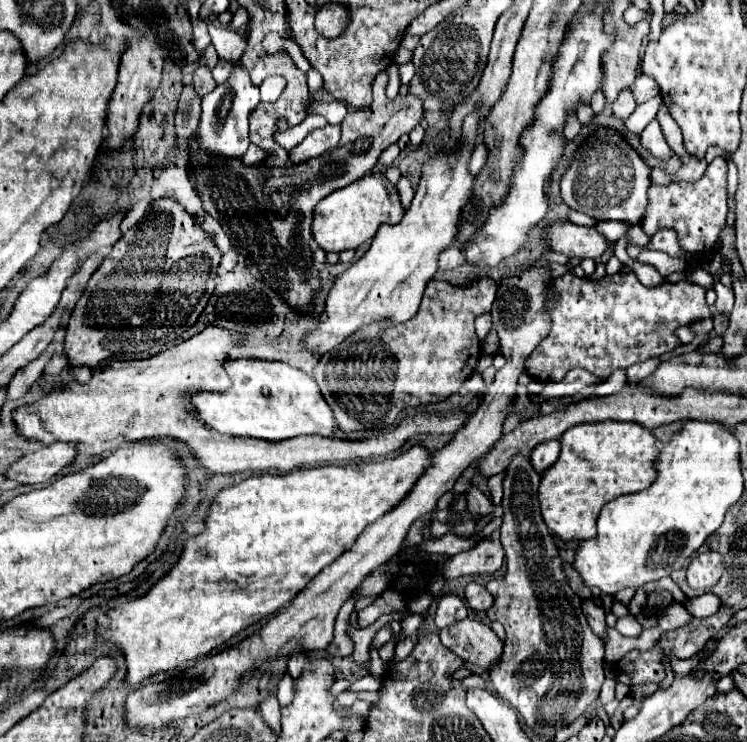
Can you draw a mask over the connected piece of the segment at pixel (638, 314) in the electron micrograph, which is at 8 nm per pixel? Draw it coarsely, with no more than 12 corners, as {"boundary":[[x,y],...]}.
{"boundary":[[635,274],[555,280],[525,370],[609,378],[675,350],[705,288]]}

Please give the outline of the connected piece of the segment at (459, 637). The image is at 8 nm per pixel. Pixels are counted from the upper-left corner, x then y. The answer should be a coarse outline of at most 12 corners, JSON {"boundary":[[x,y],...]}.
{"boundary":[[465,618],[439,632],[445,648],[491,670],[503,642]]}

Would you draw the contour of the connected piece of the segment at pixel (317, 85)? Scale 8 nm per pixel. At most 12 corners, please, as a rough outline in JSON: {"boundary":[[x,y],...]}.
{"boundary":[[315,68],[307,72],[309,92],[323,90],[323,78]]}

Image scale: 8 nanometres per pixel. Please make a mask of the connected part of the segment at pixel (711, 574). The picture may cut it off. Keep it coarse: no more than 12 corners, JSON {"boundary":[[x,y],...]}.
{"boundary":[[717,552],[691,560],[688,585],[709,591],[723,574]]}

